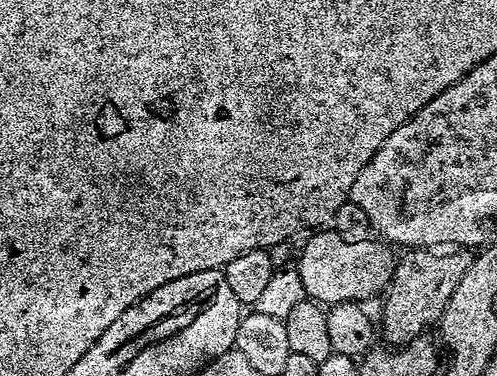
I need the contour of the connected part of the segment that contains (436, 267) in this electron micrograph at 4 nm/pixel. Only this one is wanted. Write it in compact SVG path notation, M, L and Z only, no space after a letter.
M407 249L402 252L403 256L400 254L395 261L395 268L393 269L393 273L391 274L391 279L387 282L387 286L385 288L385 294L382 296L383 299L383 327L381 323L381 339L384 339L384 344L390 345L392 348L398 349L404 347L406 343L412 343L415 339L420 338L424 333L427 333L427 330L434 328L436 324L438 324L439 318L441 317L441 313L445 313L445 305L449 305L449 297L453 297L453 289L457 289L457 284L461 282L461 277L465 277L465 269L469 269L469 265L471 264L471 260L473 258L472 252L467 249Z

